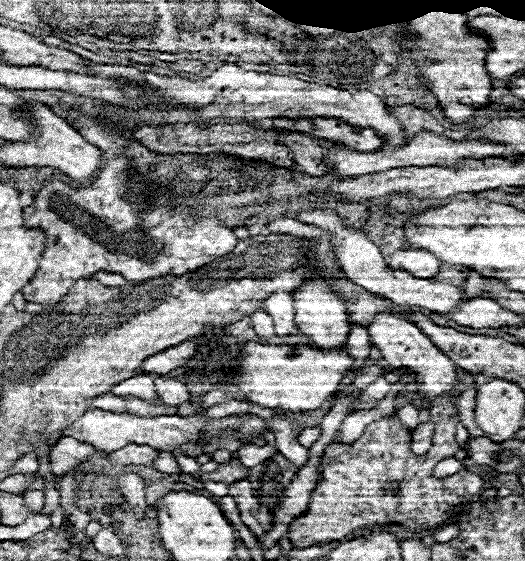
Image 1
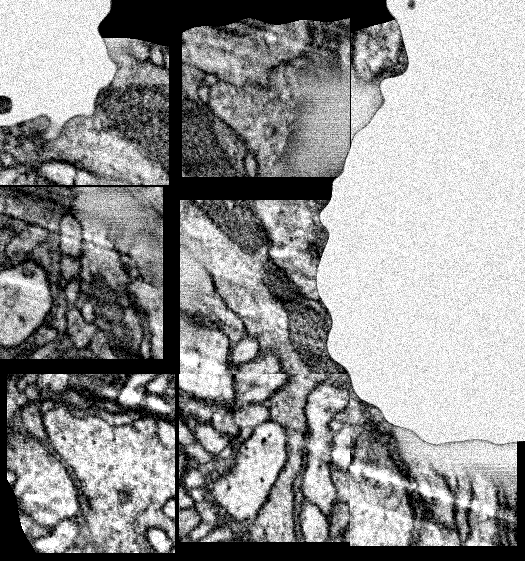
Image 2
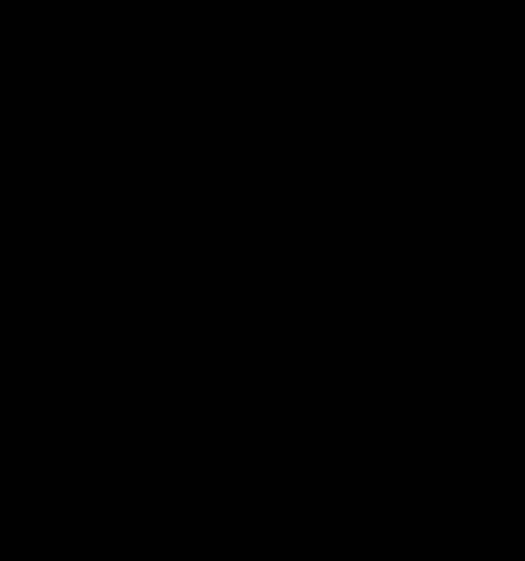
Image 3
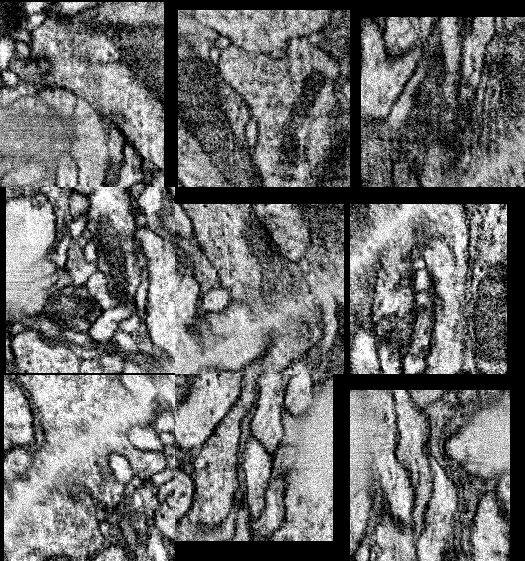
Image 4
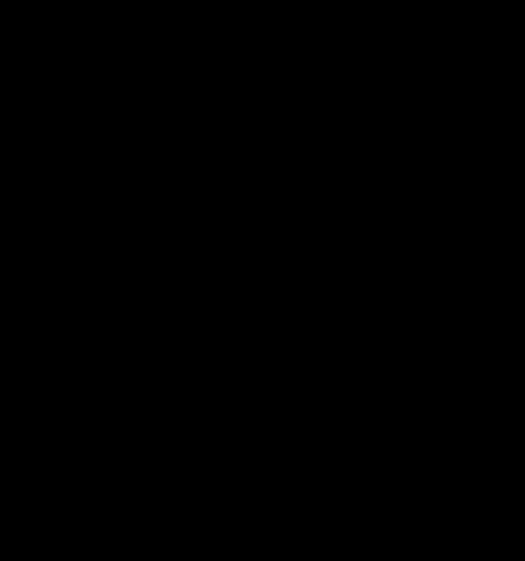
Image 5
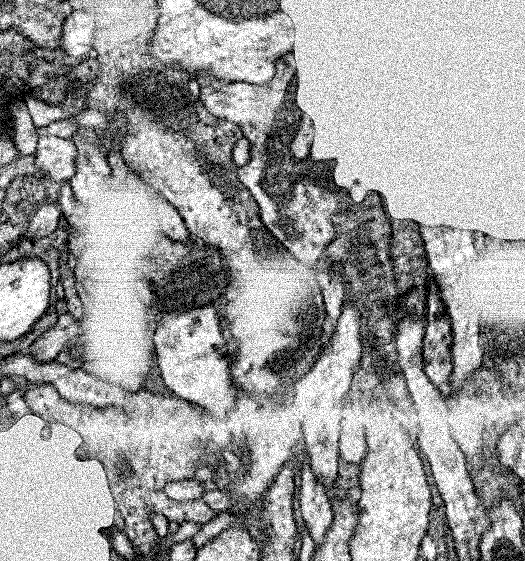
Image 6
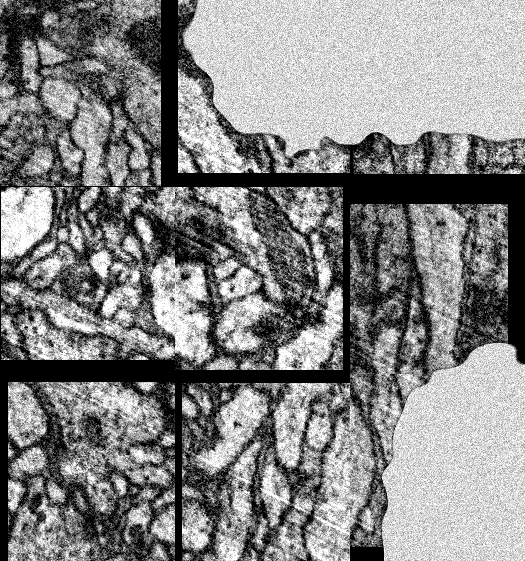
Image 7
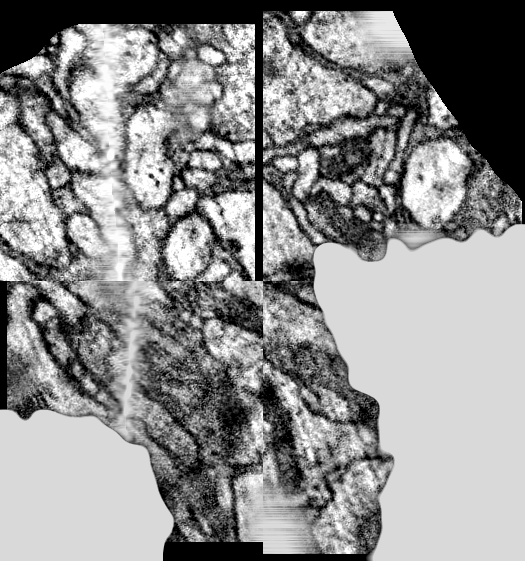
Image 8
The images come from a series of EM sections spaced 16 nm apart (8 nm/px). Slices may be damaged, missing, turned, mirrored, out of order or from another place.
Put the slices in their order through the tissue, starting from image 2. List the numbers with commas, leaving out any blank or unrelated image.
2, 4, 8, 1, 7, 6

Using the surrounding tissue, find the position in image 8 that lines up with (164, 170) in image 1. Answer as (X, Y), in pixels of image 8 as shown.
(203, 421)

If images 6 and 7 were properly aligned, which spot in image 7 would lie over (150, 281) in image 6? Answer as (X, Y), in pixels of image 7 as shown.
(153, 220)

